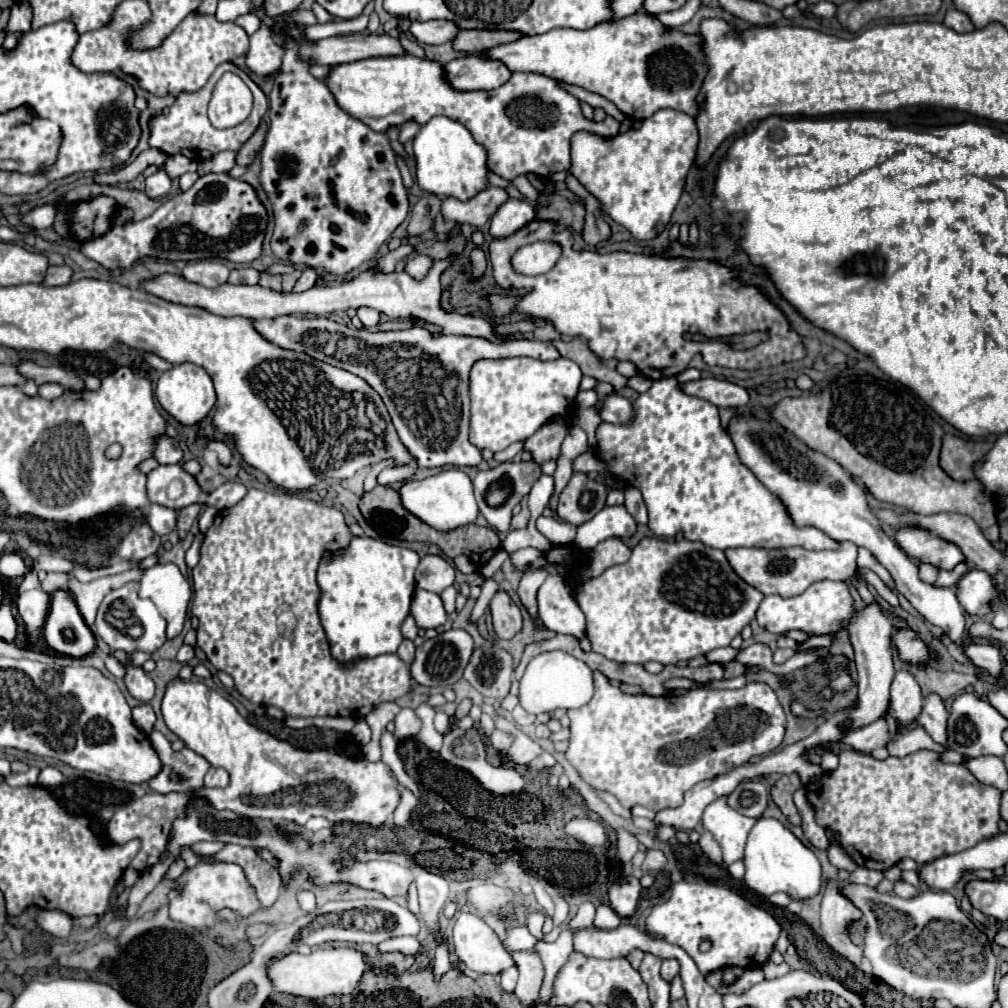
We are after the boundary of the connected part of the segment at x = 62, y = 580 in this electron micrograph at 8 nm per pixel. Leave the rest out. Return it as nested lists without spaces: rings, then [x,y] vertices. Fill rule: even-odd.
[[[47,573],[47,577],[41,581],[41,589],[45,593],[53,593],[57,589],[65,589],[67,573]]]

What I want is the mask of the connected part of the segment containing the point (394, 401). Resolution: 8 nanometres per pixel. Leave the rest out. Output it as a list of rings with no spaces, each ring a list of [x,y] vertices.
[[[299,315],[253,321],[253,327],[259,335],[277,347],[303,351],[313,359],[325,361],[365,379],[381,395],[395,425],[397,437],[419,467],[477,467],[481,463],[481,451],[467,439],[469,371],[477,359],[503,359],[521,355],[541,361],[559,359],[559,351],[551,341],[529,341],[523,337],[505,343],[465,335],[433,337],[423,327],[373,333],[369,329],[349,329],[347,325],[339,325],[323,317]]]

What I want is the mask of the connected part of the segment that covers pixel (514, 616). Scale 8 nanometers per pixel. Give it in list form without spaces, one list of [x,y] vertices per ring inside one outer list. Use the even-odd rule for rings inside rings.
[[[505,591],[493,595],[489,609],[493,617],[493,631],[499,639],[511,639],[515,633],[521,631],[523,625],[521,611]]]

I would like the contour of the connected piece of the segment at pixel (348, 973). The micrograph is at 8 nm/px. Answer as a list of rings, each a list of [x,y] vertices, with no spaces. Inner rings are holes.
[[[345,947],[315,949],[309,955],[301,955],[295,951],[281,957],[273,957],[267,963],[267,975],[275,991],[297,995],[297,997],[309,997],[309,999],[353,993],[363,971],[365,971],[365,963],[361,953],[353,949],[345,949]]]

